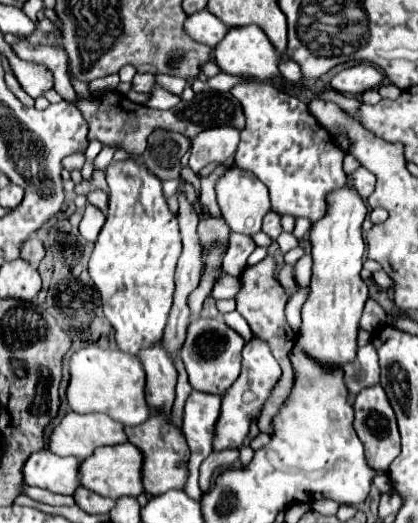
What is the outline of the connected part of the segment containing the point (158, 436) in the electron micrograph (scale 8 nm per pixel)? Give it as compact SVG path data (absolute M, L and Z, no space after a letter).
M152 414L146 422L134 426L134 428L126 428L124 430L126 436L128 436L128 442L134 444L136 448L140 448L142 456L144 456L144 462L142 462L142 484L144 484L144 490L152 496L158 496L162 492L168 492L172 488L184 488L186 484L186 464L188 464L188 456L190 456L190 450L186 446L186 440L182 436L182 432L178 428L174 428L170 424L170 420L158 416L158 414Z

